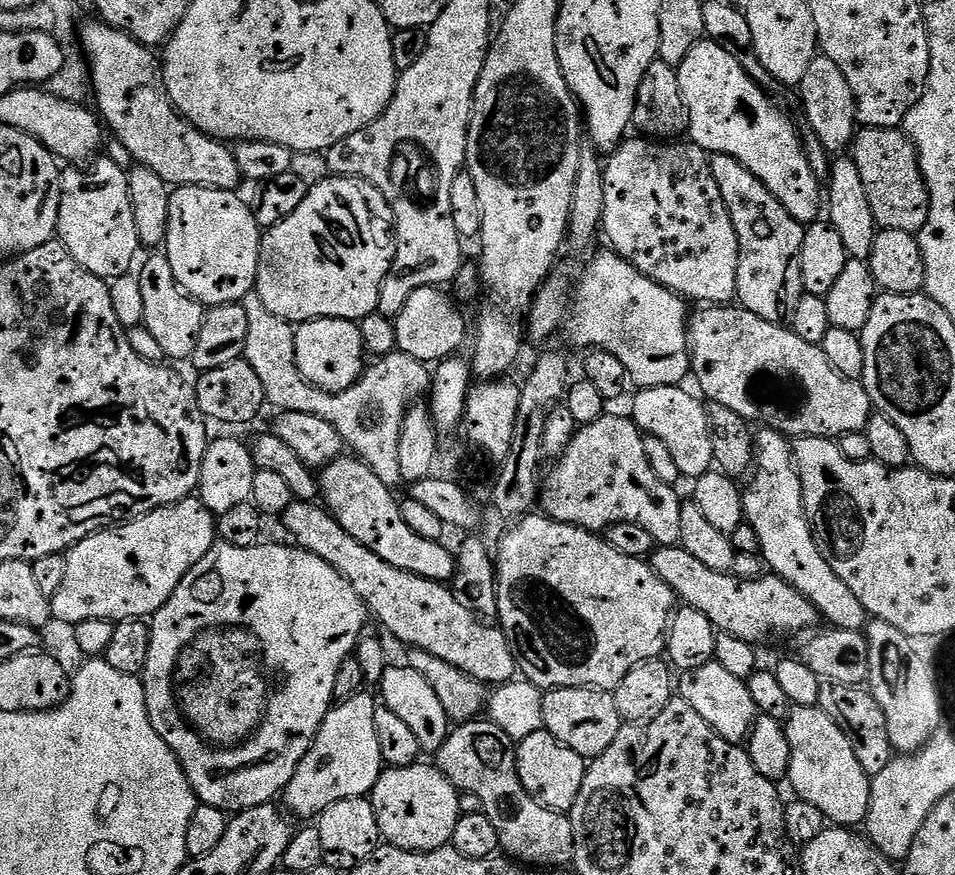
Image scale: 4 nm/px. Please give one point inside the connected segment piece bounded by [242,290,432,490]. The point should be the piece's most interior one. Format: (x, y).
(392, 385)

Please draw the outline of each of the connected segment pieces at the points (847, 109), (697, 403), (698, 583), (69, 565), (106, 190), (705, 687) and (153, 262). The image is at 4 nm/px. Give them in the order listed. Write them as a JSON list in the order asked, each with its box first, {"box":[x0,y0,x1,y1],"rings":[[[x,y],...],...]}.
[{"box":[798,54,858,154],"rings":[[[818,54],[806,70],[806,78],[798,85],[800,100],[804,103],[804,116],[812,127],[811,135],[824,147],[825,153],[844,154],[851,149],[858,131],[856,99],[846,82],[846,74],[826,55]]]},{"box":[630,384,713,478],"rings":[[[674,384],[639,389],[632,400],[630,416],[645,436],[658,438],[670,450],[681,477],[695,478],[713,471],[712,431],[705,401],[699,395],[691,396],[686,389]]]},{"box":[650,544,818,646],"rings":[[[675,544],[653,548],[650,563],[654,574],[658,574],[658,578],[662,578],[662,582],[666,582],[666,586],[670,586],[672,593],[687,607],[706,614],[706,618],[710,618],[712,625],[720,632],[748,640],[753,646],[771,636],[807,633],[817,627],[818,613],[814,605],[799,590],[791,588],[775,574],[760,576],[757,580],[739,580],[732,572],[710,570],[710,566],[698,562],[694,554]]]},{"box":[50,498,217,625],"rings":[[[199,498],[180,500],[165,508],[156,508],[136,520],[117,523],[80,540],[64,556],[66,574],[58,594],[50,598],[52,619],[73,625],[94,618],[119,622],[151,617],[174,594],[178,582],[217,543],[216,516]]]},{"box":[56,158,142,282],"rings":[[[107,158],[93,159],[87,166],[69,167],[60,180],[56,230],[59,243],[90,274],[109,282],[129,275],[133,271],[132,259],[142,245],[138,226],[134,226],[128,173],[118,170],[116,163]]]},{"box":[678,662,758,745],"rings":[[[713,662],[698,666],[698,670],[683,673],[678,680],[678,696],[690,702],[690,706],[694,706],[694,710],[698,710],[698,714],[702,714],[708,725],[722,738],[726,738],[728,744],[743,745],[752,733],[752,724],[758,713],[754,698],[750,698],[748,682],[734,678],[734,674],[729,674],[720,664]]]},{"box":[138,254,205,361],"rings":[[[152,254],[141,268],[138,275],[142,282],[142,299],[146,309],[143,327],[154,334],[169,361],[187,361],[194,354],[194,344],[198,342],[198,332],[202,330],[205,305],[199,304],[194,297],[188,295],[174,278],[174,270],[170,270],[167,255]]]}]

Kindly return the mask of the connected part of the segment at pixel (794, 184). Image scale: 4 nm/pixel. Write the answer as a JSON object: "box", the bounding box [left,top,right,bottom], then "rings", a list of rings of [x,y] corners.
{"box":[677,42,822,226],"rings":[[[711,42],[696,44],[694,50],[690,50],[690,54],[686,54],[684,61],[678,65],[677,76],[688,111],[686,132],[691,143],[709,154],[729,156],[742,162],[742,166],[746,166],[746,170],[750,170],[750,174],[754,174],[754,178],[758,178],[762,186],[766,186],[766,190],[770,190],[770,194],[774,194],[774,198],[786,206],[799,224],[807,226],[813,223],[819,217],[816,215],[822,212],[821,177],[808,161],[808,149],[805,141],[800,141],[799,130],[792,125],[791,118],[768,97],[769,93],[753,82],[750,74],[746,74],[744,67],[727,50]]]}

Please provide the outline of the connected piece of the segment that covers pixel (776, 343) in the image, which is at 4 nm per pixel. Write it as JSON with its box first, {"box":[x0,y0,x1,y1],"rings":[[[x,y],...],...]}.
{"box":[688,306,874,440],"rings":[[[704,306],[699,310],[701,312],[691,313],[688,322],[690,372],[694,380],[696,376],[699,391],[711,403],[734,410],[743,420],[761,420],[765,429],[782,432],[789,438],[817,436],[836,440],[846,434],[863,432],[868,425],[874,409],[863,383],[842,378],[842,374],[826,362],[826,354],[818,344],[802,342],[791,327],[766,322],[758,318],[758,314],[739,306]]]}

